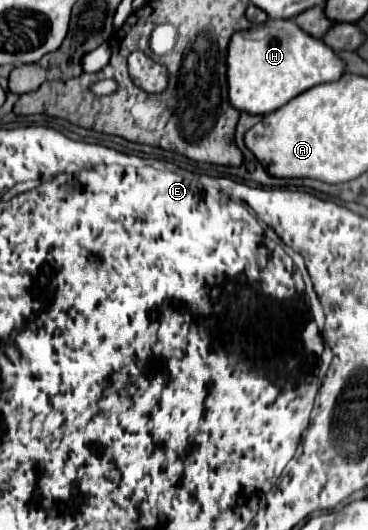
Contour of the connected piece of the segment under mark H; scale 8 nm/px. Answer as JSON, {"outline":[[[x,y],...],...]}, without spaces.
{"outline":[[[268,20],[266,24],[252,26],[250,30],[236,32],[232,36],[232,42],[228,46],[228,96],[230,104],[236,110],[248,112],[248,114],[270,114],[296,98],[298,94],[310,90],[312,86],[336,82],[344,74],[346,62],[322,40],[312,38],[306,34],[300,26],[296,26],[296,20]]]}

